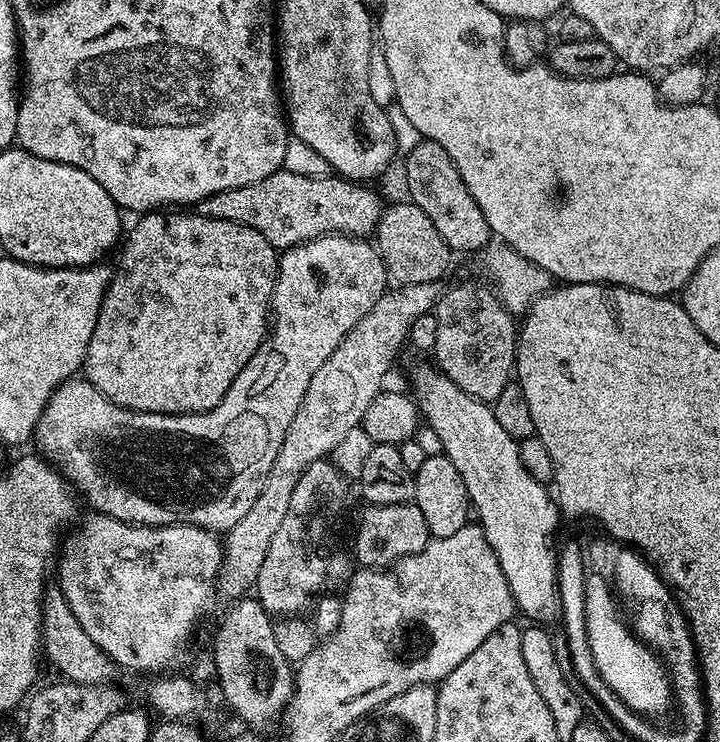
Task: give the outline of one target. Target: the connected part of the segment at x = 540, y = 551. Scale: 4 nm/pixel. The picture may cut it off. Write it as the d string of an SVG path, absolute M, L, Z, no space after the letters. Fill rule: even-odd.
M429 366L421 372L416 372L412 376L412 388L416 405L420 408L420 414L425 425L432 427L434 435L440 439L443 455L450 458L450 462L454 462L454 470L458 470L458 474L462 474L462 482L468 491L468 499L471 507L474 509L475 519L480 525L480 529L486 534L486 542L494 550L494 554L500 558L502 572L506 574L506 582L510 586L510 594L516 599L517 609L522 613L525 612L532 622L548 622L544 620L556 620L561 615L559 582L557 580L557 553L548 545L548 535L552 532L552 500L548 497L549 489L542 482L538 482L538 478L534 478L530 474L530 470L526 470L526 466L522 466L522 458L520 457L520 445L518 441L511 437L506 430L502 430L501 423L498 422L493 409L487 403L478 398L474 398L470 394L466 394L466 390L462 390L462 386L458 386L454 382L450 382L450 378L446 378L444 373L435 367Z

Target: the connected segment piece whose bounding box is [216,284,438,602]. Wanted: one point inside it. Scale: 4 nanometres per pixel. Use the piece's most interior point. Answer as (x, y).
(336, 401)

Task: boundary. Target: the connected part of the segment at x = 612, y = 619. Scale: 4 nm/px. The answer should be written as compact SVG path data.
M589 571L585 578L585 618L590 654L613 697L620 699L628 712L640 718L660 718L656 716L670 712L674 700L668 669L635 631L625 621L625 625L620 621L615 603L609 577L607 580L602 573Z

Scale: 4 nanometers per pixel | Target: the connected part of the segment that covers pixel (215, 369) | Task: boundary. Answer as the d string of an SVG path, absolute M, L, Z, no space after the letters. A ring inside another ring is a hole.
M153 210L143 213L132 229L127 229L122 240L120 265L115 265L114 275L104 290L102 302L96 310L94 334L88 336L86 358L82 361L83 375L110 402L123 408L141 410L207 410L222 402L224 392L230 390L234 378L254 358L266 339L270 328L270 305L272 291L278 275L278 252L258 230L218 218L206 218L196 210Z

